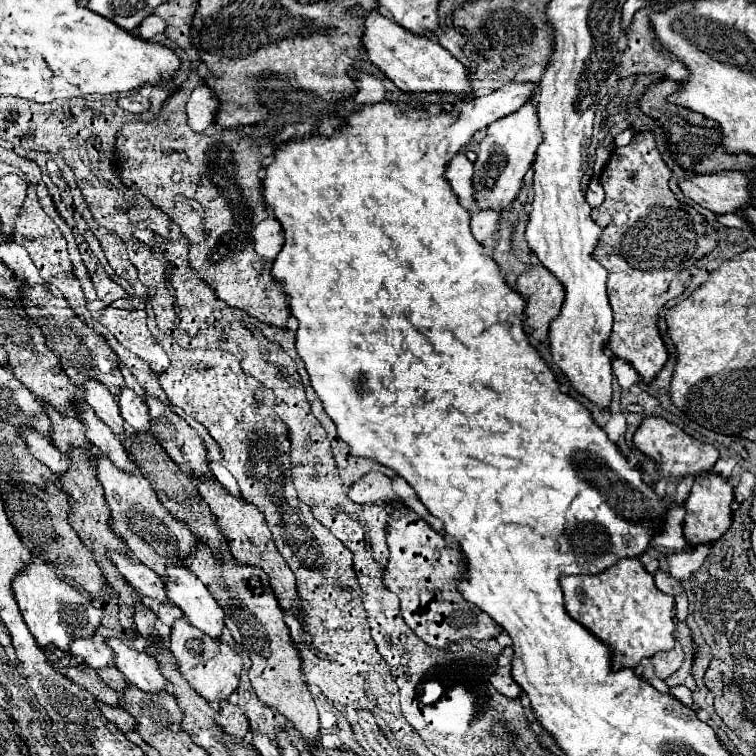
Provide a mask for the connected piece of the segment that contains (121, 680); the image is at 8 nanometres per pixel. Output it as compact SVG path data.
M113 665L113 667L105 667L105 671L99 671L99 675L101 675L101 679L111 687L111 689L115 689L117 693L123 693L125 689L127 689L127 679L125 679L125 675Z

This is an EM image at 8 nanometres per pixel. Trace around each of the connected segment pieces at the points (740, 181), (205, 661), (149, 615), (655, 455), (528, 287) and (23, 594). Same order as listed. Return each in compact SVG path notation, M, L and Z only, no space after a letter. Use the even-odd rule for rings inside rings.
M717 171L713 175L695 175L679 181L685 197L701 207L725 215L741 211L751 203L749 177L743 171Z
M177 619L173 623L169 649L175 655L183 677L189 681L189 685L197 693L203 695L203 699L207 703L225 701L225 699L229 699L229 695L233 691L237 691L243 661L237 655L237 651L231 649L225 641L221 641L221 639L209 639L205 633L201 633L195 627L191 627L191 623L187 619Z
M137 603L135 605L135 625L137 625L137 631L145 637L145 639L161 639L157 629L155 629L155 623L157 623L157 615L145 607L145 603Z
M645 417L639 425L639 429L633 435L633 443L639 451L649 455L651 459L657 461L657 469L661 475L671 475L671 477L685 477L685 475L699 475L705 471L711 471L715 461L719 459L717 447L711 443L703 443L691 435L687 435L681 427L675 423L663 419L663 417Z
M535 265L517 277L517 287L519 293L527 299L523 321L533 329L529 331L529 335L537 341L545 341L551 321L563 307L563 285L553 277L549 269L545 269L543 265Z
M43 563L27 567L25 573L17 577L17 583L13 583L13 591L21 615L41 649L47 649L47 645L55 645L63 649L63 653L69 653L69 643L73 639L87 639L89 635L95 635L101 625L101 611L93 607L91 601L85 599L75 587L61 581Z

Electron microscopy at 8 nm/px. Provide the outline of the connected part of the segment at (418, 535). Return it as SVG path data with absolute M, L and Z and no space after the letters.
M395 509L389 521L389 531L387 531L387 545L389 545L389 563L387 563L387 573L385 573L385 587L399 595L401 601L401 615L405 623L419 635L427 645L433 647L447 647L447 643L455 643L459 639L495 639L503 629L479 607L473 603L465 601L463 595L457 591L457 583L465 579L467 575L467 559L465 553L449 543L441 533L433 531L423 519L419 519L411 509Z

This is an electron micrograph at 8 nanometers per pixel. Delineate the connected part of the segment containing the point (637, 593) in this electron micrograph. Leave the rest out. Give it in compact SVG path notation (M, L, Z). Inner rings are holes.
M621 559L613 567L597 573L597 575L569 575L561 579L561 589L565 593L565 609L567 613L587 627L593 635L603 639L615 651L615 669L621 667L637 667L643 657L651 657L657 651L669 651L675 643L673 631L673 597L661 593L655 587L653 577L645 571L639 559Z

